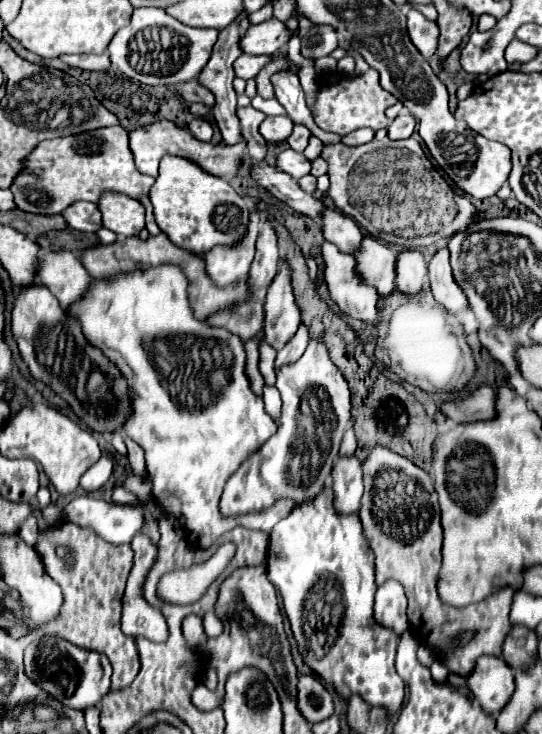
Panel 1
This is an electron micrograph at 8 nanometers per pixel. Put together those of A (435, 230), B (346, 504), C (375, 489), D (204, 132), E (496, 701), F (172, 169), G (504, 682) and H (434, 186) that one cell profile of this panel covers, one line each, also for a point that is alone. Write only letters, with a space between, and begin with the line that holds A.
A H
B
C
D
E G
F

